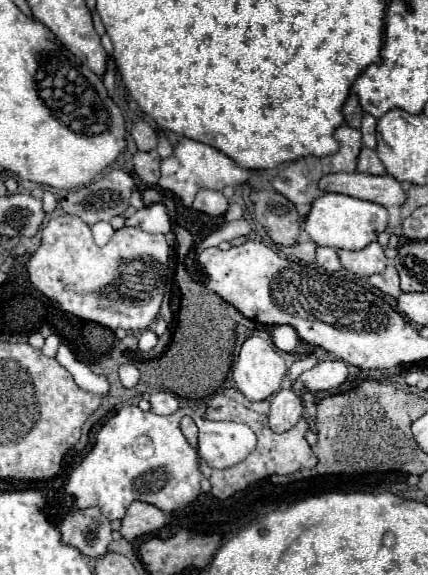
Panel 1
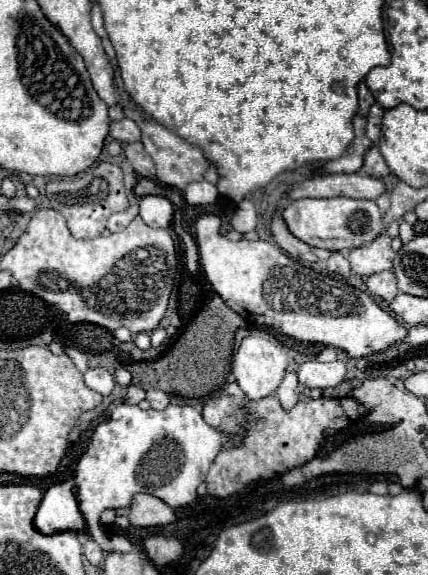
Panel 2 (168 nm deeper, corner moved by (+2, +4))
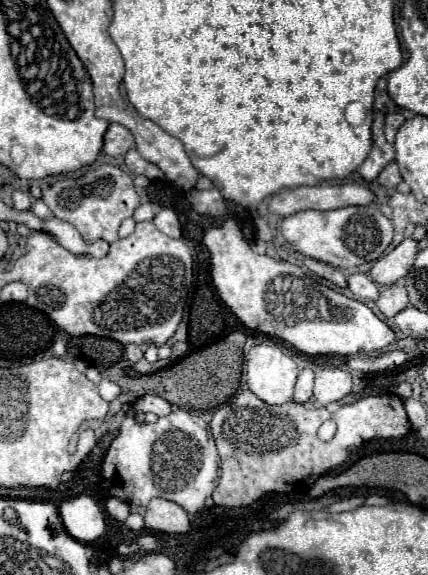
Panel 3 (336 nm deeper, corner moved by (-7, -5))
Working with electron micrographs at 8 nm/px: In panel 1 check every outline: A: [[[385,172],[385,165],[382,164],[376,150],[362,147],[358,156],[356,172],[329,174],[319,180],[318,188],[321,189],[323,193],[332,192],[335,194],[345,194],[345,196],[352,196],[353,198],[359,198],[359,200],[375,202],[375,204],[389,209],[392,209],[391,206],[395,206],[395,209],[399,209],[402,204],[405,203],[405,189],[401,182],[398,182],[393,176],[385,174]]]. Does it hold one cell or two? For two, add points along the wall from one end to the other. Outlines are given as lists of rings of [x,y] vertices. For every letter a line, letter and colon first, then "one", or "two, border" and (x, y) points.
A: two, border (356, 171), (371, 173), (385, 174)

